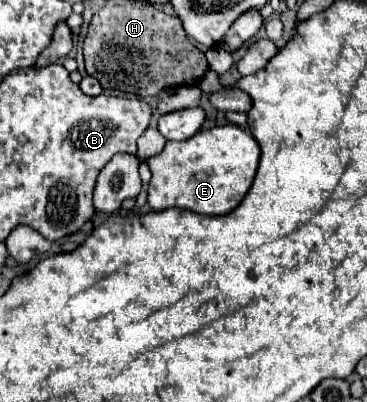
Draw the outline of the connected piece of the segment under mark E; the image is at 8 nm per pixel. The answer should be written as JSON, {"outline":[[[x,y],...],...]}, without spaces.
{"outline":[[[224,124],[198,130],[196,136],[184,142],[166,142],[164,150],[146,162],[152,172],[148,184],[150,208],[180,208],[204,216],[222,216],[232,212],[250,190],[260,162],[260,146],[248,130]]]}

